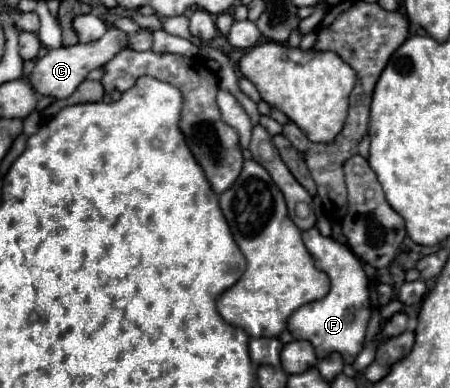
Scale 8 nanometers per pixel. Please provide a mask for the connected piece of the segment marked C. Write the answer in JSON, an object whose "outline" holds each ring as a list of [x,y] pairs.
{"outline":[[[109,26],[107,32],[97,40],[97,42],[87,42],[87,44],[75,44],[75,46],[63,46],[63,48],[55,48],[49,50],[49,54],[45,54],[37,66],[33,68],[29,82],[33,86],[33,90],[41,96],[55,96],[59,98],[67,98],[75,92],[75,88],[85,80],[85,76],[95,70],[105,66],[111,58],[115,58],[121,50],[127,48],[127,34],[123,30],[119,30],[117,26]]]}

